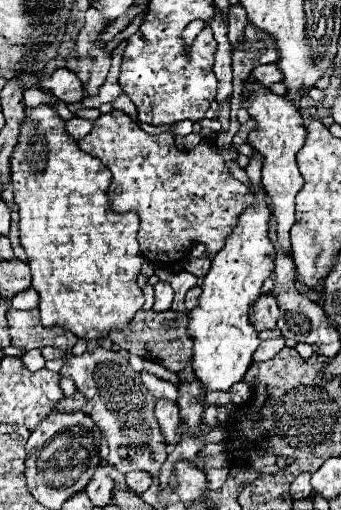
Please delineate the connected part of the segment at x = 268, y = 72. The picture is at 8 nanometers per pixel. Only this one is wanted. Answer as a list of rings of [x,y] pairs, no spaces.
[[[262,64],[252,70],[252,78],[264,86],[272,86],[276,82],[282,82],[284,76],[276,64]]]

